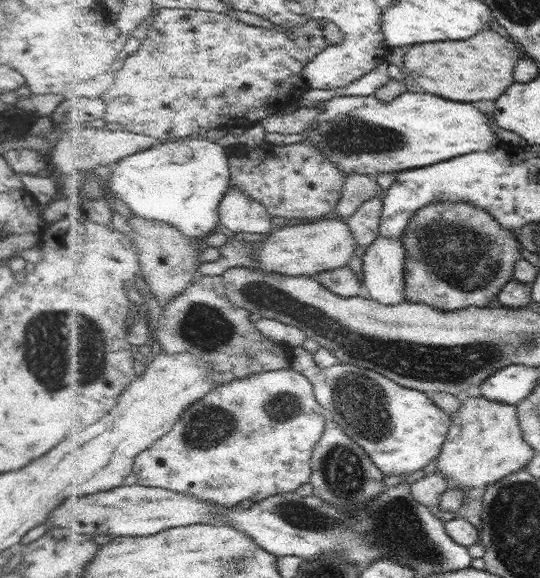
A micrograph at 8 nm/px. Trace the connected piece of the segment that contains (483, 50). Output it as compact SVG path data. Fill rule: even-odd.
M483 29L472 41L436 41L436 45L415 44L406 49L406 74L410 74L428 93L454 101L474 103L482 99L498 101L514 84L520 49L511 38L502 37L494 29Z

